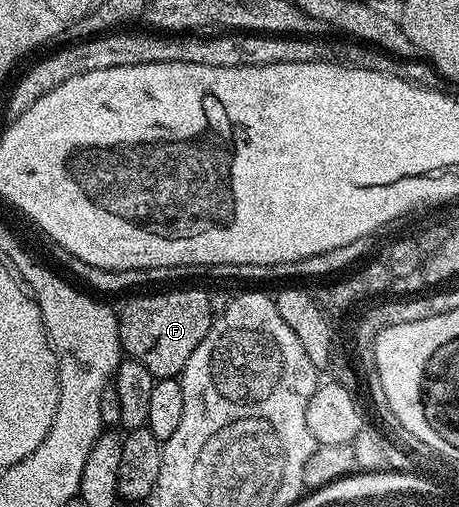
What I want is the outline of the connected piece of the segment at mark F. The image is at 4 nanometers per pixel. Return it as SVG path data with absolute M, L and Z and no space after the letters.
M186 287L183 291L162 291L159 295L138 295L135 299L130 299L123 305L122 311L117 312L118 316L118 332L120 333L120 341L122 342L123 352L129 358L140 361L140 365L144 365L144 369L148 369L148 373L154 375L155 380L172 379L181 376L184 365L188 361L188 357L192 357L192 349L196 349L196 345L200 345L200 341L204 341L204 337L208 333L210 324L212 322L212 314L209 309L209 297L205 290L197 291L194 287Z

